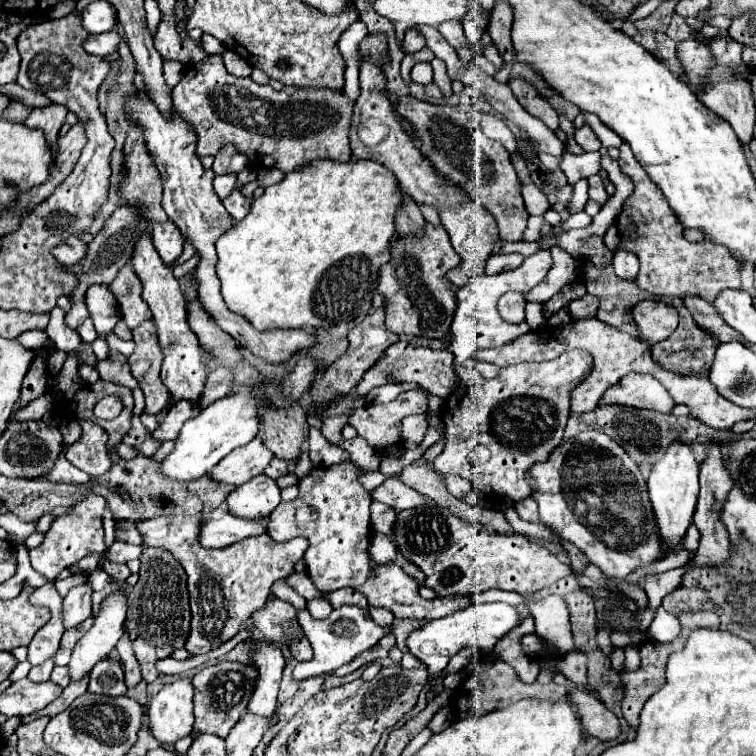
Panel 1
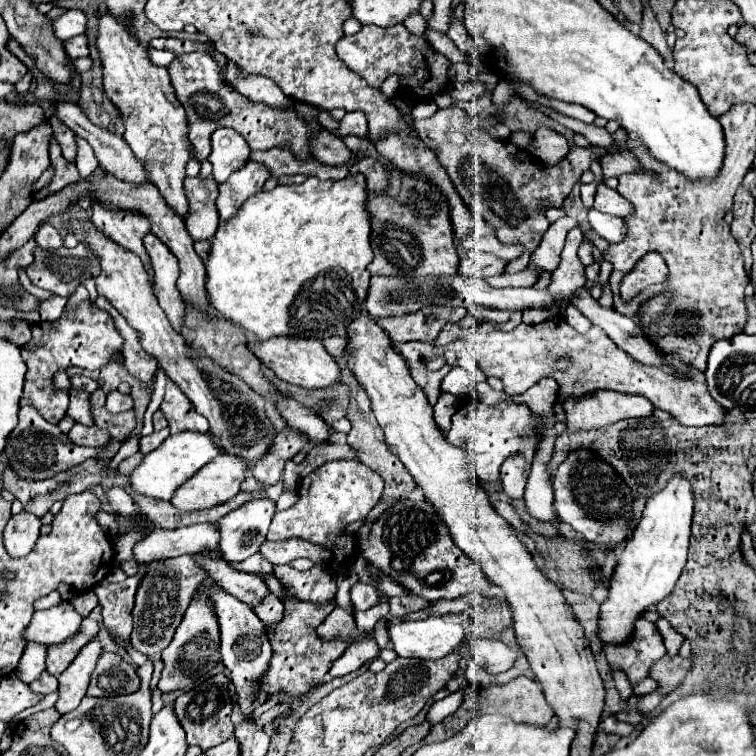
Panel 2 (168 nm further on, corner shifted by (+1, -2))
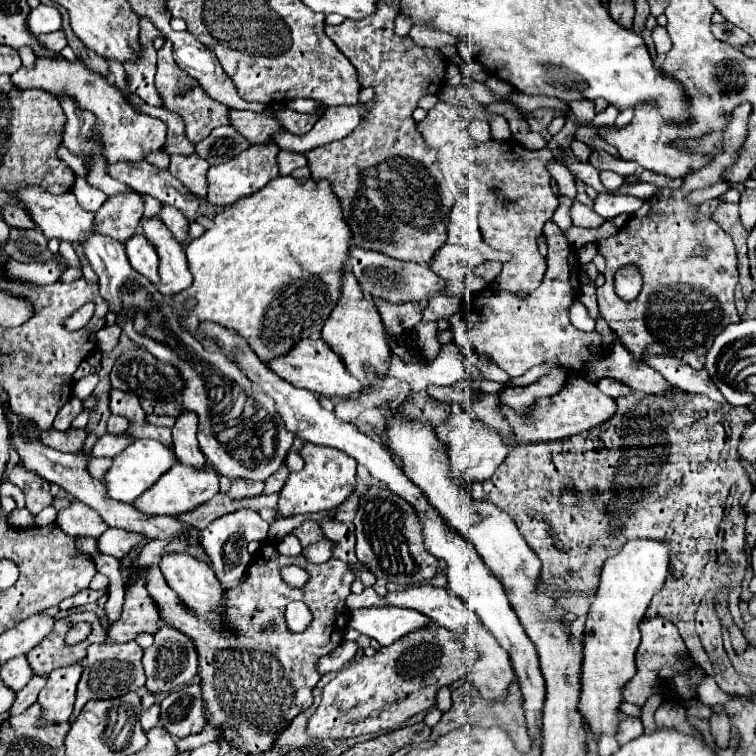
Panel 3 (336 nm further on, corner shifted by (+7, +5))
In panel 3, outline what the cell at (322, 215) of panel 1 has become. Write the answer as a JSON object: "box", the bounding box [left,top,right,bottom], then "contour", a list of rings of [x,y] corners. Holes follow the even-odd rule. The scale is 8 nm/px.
{"box":[175,177,351,363],"contour":[[[277,177],[275,181],[267,183],[263,189],[259,189],[257,193],[253,193],[251,197],[241,197],[239,201],[235,201],[235,205],[229,205],[225,211],[217,213],[213,217],[213,227],[207,229],[201,237],[193,239],[187,245],[187,263],[189,263],[189,271],[193,275],[193,283],[191,287],[187,287],[183,293],[179,293],[175,297],[175,305],[177,305],[177,313],[181,319],[185,319],[185,327],[195,333],[199,321],[215,321],[219,325],[225,325],[229,329],[235,329],[239,335],[243,335],[249,343],[249,347],[259,355],[259,359],[263,363],[283,355],[285,351],[289,351],[299,339],[307,339],[313,333],[319,333],[327,321],[327,317],[331,315],[331,309],[335,309],[335,301],[339,301],[341,297],[341,275],[349,257],[349,249],[351,249],[351,229],[347,225],[347,221],[343,221],[343,213],[341,213],[341,205],[339,205],[339,197],[335,197],[335,191],[331,189],[331,183],[327,179],[321,181],[313,181],[311,177],[307,181],[299,181],[289,177]],[[185,297],[195,297],[197,305],[193,311],[185,313],[181,309],[181,303]]]}

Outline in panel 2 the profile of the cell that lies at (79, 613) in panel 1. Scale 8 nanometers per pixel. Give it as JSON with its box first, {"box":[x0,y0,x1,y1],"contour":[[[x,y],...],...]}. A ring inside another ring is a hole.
{"box":[23,602,81,646],"contour":[[[63,602],[55,608],[35,612],[29,626],[23,632],[23,640],[27,644],[33,642],[43,646],[61,644],[69,636],[73,636],[73,632],[77,632],[79,624],[81,624],[81,616],[73,610],[69,602]]]}

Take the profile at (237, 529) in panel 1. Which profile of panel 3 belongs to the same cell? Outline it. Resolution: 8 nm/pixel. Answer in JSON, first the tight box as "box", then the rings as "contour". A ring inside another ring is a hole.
{"box":[99,529,145,559],"contour":[[[107,529],[99,537],[99,549],[105,555],[123,559],[127,557],[127,553],[131,553],[131,549],[137,549],[143,541],[145,537],[139,537],[139,533],[127,533],[123,529]]]}

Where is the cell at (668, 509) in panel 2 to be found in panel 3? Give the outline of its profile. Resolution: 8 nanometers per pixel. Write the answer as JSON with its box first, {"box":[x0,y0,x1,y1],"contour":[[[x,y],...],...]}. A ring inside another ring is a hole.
{"box":[579,539,669,737],"contour":[[[631,539],[619,553],[605,561],[601,571],[601,583],[595,593],[595,601],[587,613],[585,639],[583,639],[583,691],[579,711],[587,719],[587,725],[599,737],[603,733],[615,735],[617,715],[621,703],[621,687],[635,675],[635,651],[639,647],[639,621],[643,619],[651,599],[665,585],[669,575],[669,543],[659,539]]]}

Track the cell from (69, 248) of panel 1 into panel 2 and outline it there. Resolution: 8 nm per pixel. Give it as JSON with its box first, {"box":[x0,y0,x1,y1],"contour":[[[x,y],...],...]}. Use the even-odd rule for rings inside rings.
{"box":[35,224,63,250],"contour":[[[41,224],[39,228],[37,228],[39,232],[35,232],[35,242],[37,242],[37,246],[41,246],[41,248],[47,248],[47,250],[51,250],[51,248],[61,248],[63,246],[63,238],[61,238],[61,234],[51,226],[51,224]]]}

